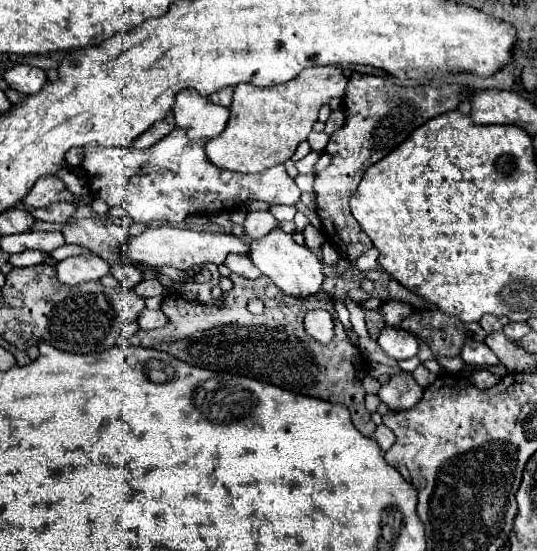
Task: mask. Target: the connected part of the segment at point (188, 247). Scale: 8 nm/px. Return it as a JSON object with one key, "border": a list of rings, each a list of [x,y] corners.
{"border":[[[160,226],[154,230],[146,230],[140,236],[134,236],[128,240],[128,256],[134,262],[142,262],[150,268],[160,266],[172,266],[178,270],[190,270],[204,264],[224,264],[228,254],[248,254],[248,244],[244,244],[240,238],[226,234],[226,232],[194,232],[188,228],[174,228],[174,226]]]}

